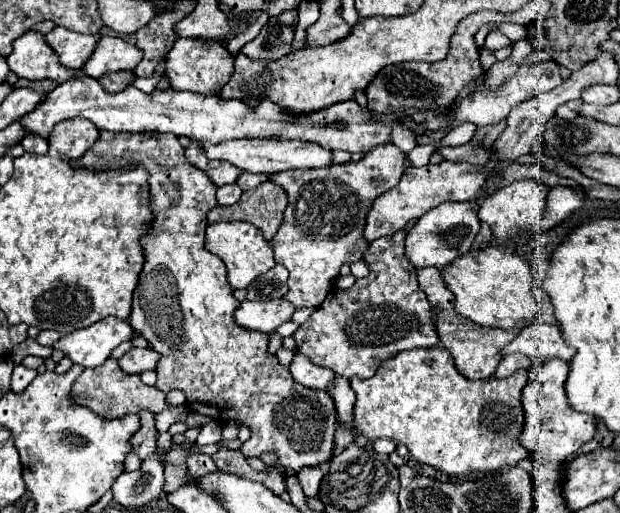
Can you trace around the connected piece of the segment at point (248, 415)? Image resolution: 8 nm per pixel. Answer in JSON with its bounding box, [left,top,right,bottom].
[117,133,337,473]

